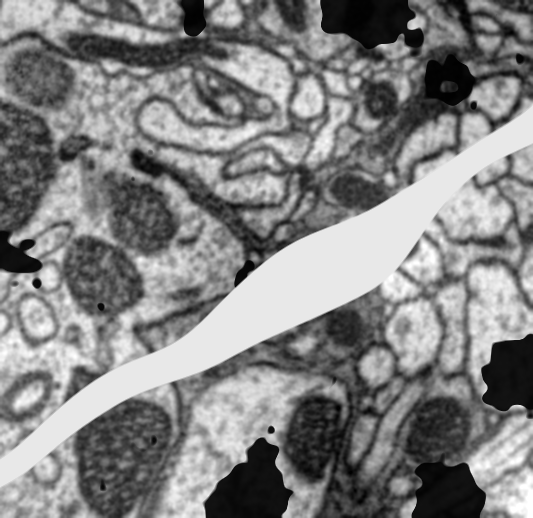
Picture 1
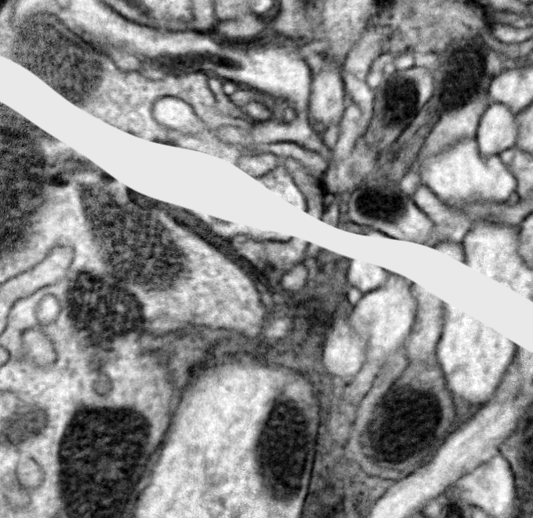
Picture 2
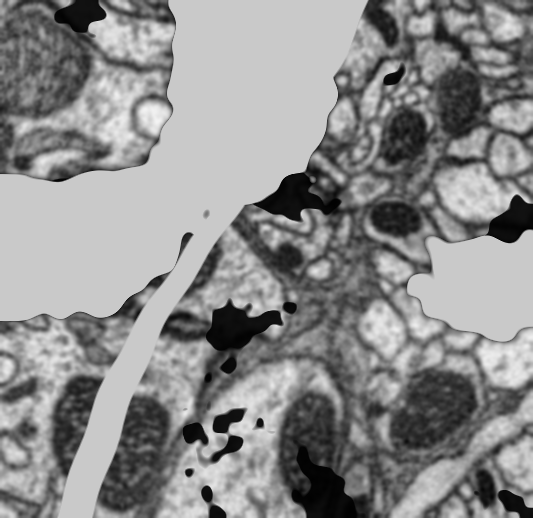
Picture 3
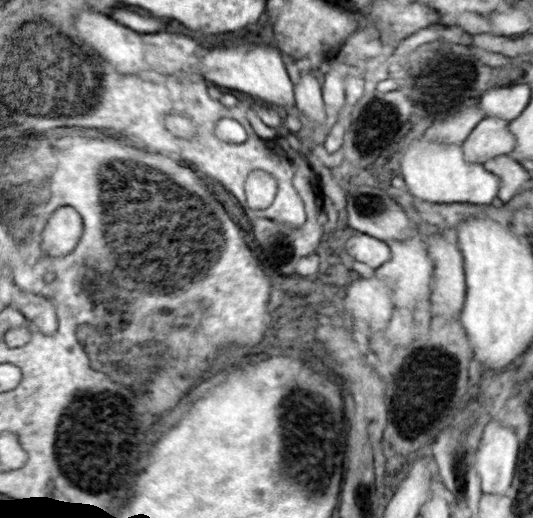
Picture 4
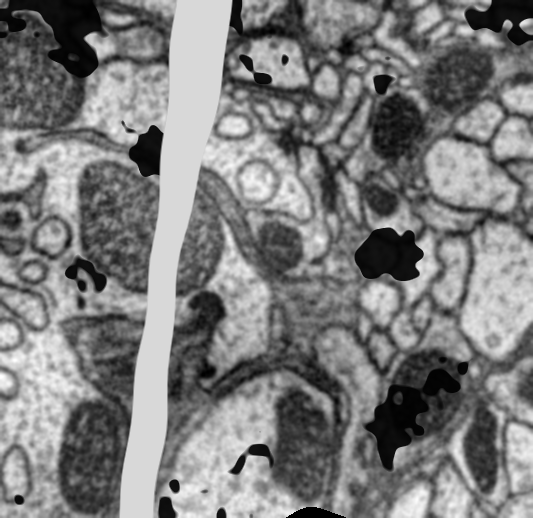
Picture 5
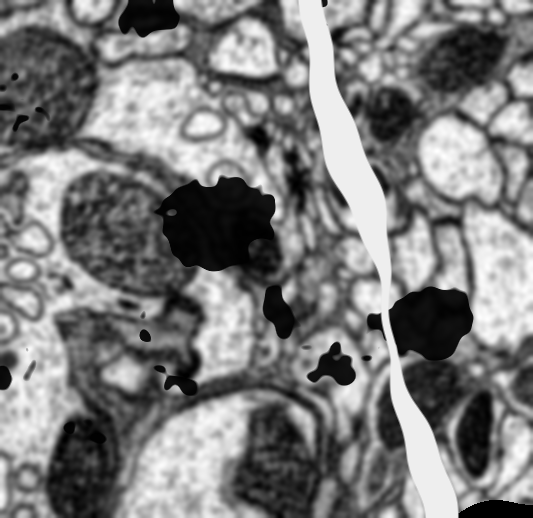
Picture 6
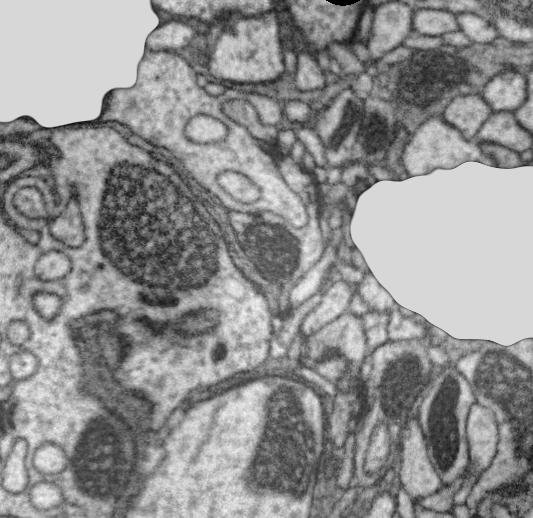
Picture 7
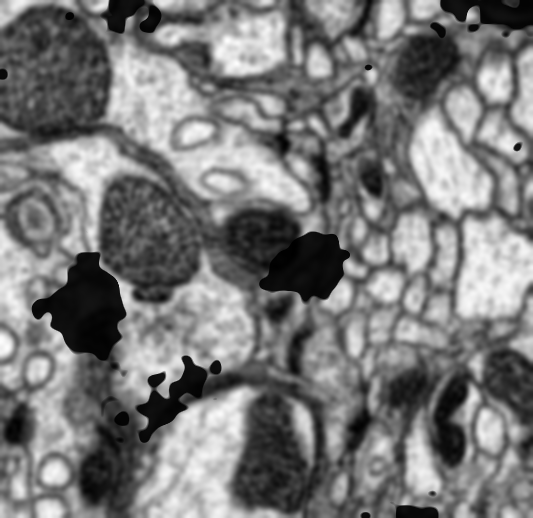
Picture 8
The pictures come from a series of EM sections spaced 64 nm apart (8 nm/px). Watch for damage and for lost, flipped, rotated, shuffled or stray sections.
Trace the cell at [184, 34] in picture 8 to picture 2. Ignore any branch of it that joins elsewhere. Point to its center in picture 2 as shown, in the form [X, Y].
[151, 53]

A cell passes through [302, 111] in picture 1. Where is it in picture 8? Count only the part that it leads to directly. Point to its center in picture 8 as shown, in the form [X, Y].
[320, 65]

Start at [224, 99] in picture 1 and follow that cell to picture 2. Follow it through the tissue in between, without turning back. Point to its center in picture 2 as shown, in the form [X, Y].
[257, 111]

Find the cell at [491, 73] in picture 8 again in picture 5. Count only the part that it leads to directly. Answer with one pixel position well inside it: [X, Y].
[526, 98]

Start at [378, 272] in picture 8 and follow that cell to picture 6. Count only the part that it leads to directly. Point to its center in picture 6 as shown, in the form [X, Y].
[373, 299]

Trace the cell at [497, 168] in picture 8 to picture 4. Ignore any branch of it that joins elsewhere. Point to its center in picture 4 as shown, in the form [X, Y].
[513, 175]

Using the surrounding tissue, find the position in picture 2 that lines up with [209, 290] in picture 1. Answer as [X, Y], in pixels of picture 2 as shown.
[216, 317]

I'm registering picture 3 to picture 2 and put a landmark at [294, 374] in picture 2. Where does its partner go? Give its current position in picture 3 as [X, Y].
[324, 357]

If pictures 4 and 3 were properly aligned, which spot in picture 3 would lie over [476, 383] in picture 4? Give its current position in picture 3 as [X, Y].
[492, 398]

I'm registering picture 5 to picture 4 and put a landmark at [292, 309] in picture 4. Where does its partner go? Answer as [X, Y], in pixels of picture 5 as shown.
[300, 315]

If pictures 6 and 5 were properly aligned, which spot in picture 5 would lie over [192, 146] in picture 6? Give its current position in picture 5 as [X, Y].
[221, 146]

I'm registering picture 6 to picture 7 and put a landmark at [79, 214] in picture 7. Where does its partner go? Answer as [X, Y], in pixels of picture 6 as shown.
[42, 230]

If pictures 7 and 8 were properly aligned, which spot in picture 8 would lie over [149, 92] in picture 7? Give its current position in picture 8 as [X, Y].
[142, 96]

